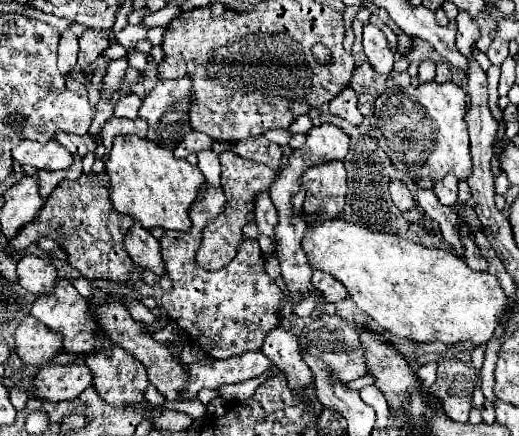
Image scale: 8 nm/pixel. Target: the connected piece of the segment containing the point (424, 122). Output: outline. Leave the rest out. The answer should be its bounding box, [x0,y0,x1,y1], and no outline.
[369,81,471,181]

